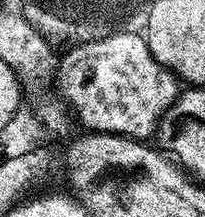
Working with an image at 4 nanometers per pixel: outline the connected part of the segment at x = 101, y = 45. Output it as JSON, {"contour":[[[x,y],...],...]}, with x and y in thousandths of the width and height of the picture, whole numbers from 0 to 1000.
{"contour":[[[566,147],[527,175],[463,184],[356,212],[332,258],[288,272],[293,341],[337,341],[356,378],[337,396],[395,396],[376,415],[376,452],[395,452],[395,488],[434,470],[434,544],[390,562],[434,562],[415,590],[439,613],[478,618],[600,618],[615,636],[663,636],[707,645],[751,613],[785,530],[829,488],[873,429],[873,364],[859,341],[839,341],[810,304],[785,304],[737,258],[727,212],[683,152],[595,157]]]}

